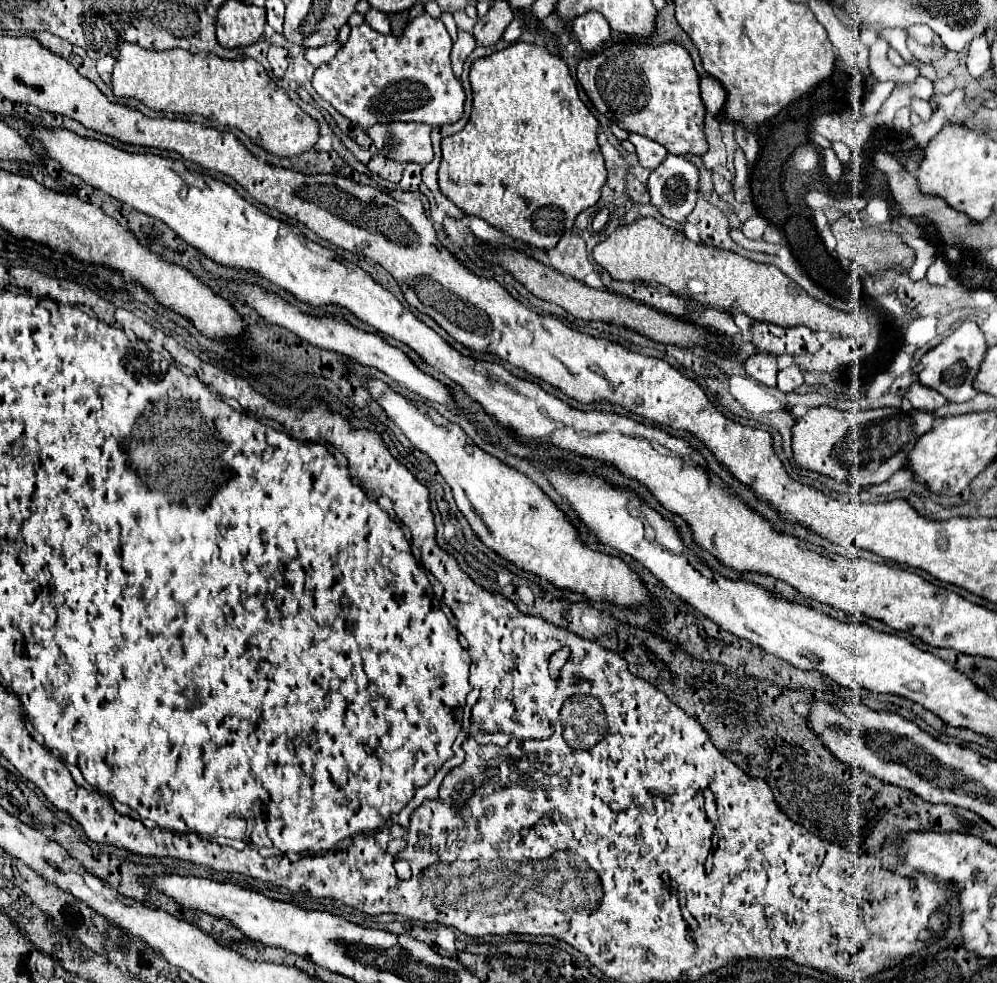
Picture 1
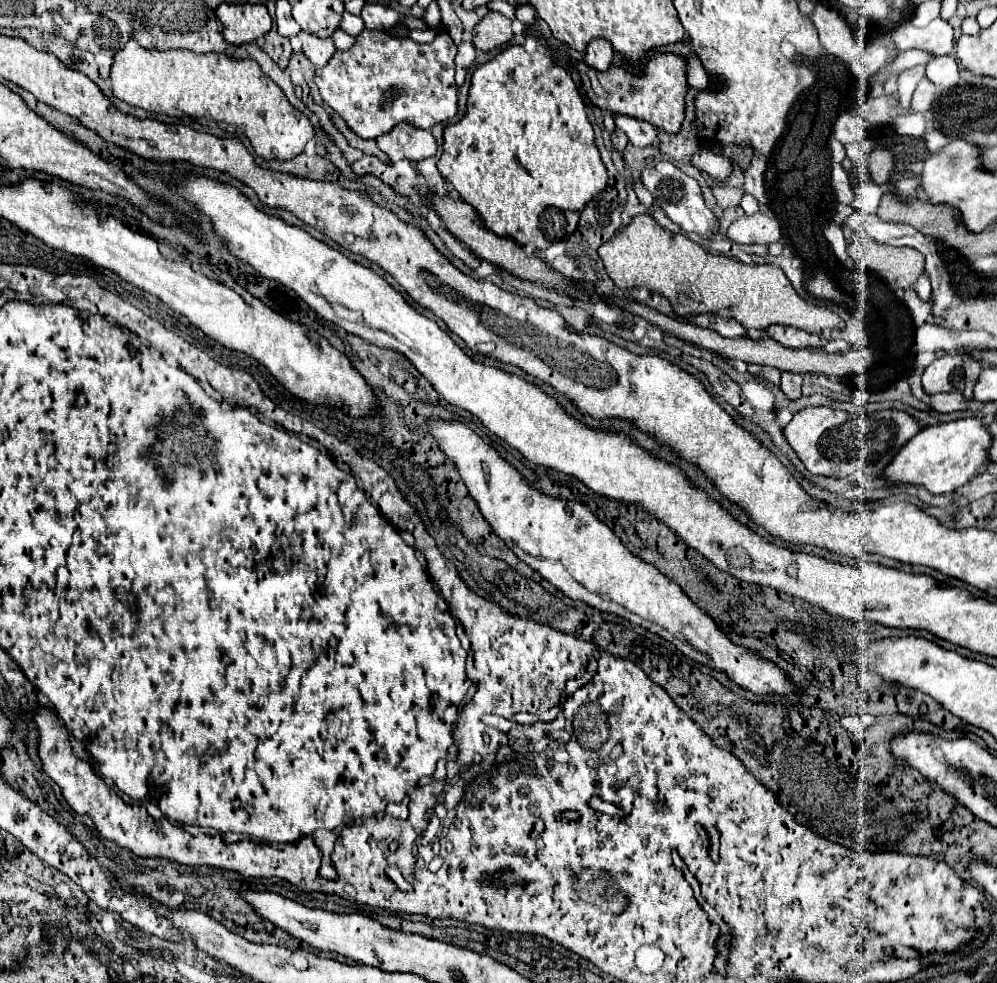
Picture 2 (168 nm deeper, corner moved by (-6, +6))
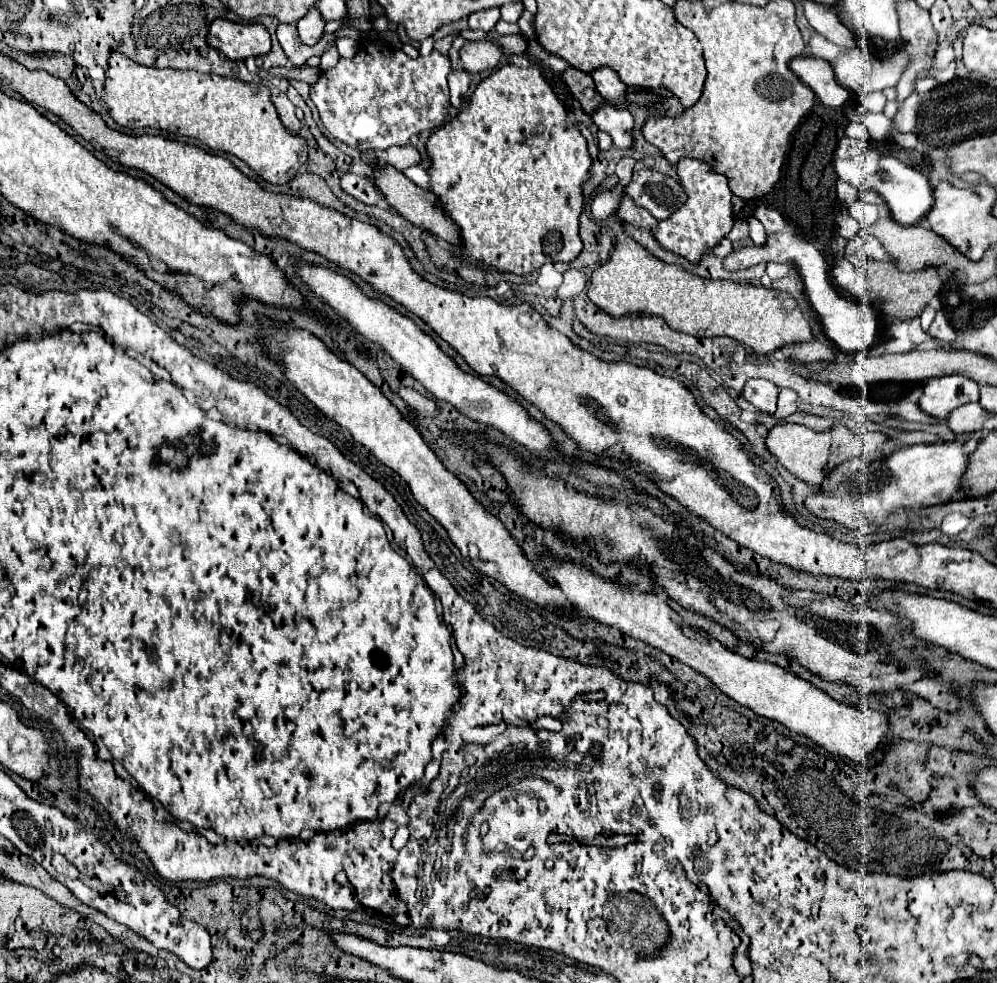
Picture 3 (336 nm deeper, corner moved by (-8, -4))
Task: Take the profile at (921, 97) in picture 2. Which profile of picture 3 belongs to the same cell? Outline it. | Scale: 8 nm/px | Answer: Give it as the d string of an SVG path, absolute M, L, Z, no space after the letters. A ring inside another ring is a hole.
M913 92L903 104L899 106L897 114L891 120L891 134L899 132L913 132L915 130L915 114L919 112L919 96Z

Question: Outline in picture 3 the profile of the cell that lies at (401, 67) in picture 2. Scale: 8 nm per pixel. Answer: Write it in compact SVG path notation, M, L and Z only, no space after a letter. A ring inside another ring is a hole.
M367 42L359 48L355 58L341 58L335 68L321 72L319 80L311 86L311 100L317 106L323 126L333 138L345 142L347 146L355 146L361 152L387 150L391 146L405 146L411 142L411 136L417 136L423 130L435 130L447 120L447 110L451 106L447 86L449 72L449 58L437 50L429 56L419 56L413 60L401 50L387 50L377 42Z

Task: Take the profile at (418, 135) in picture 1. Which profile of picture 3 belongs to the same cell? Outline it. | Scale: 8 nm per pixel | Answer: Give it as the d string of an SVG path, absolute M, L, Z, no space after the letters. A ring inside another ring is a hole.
M397 146L397 148L387 148L387 150L377 150L375 156L377 156L377 160L387 162L397 170L405 170L407 166L421 162L421 156L413 146Z

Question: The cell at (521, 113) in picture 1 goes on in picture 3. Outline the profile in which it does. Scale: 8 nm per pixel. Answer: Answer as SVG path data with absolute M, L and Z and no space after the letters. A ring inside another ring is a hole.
M507 64L499 70L495 70L489 78L485 78L475 92L469 98L469 106L459 112L459 116L453 122L445 122L439 126L427 140L425 150L431 158L431 168L429 178L431 178L431 192L437 196L437 206L459 226L461 232L461 246L457 252L463 262L477 264L483 270L495 270L495 272L513 272L513 274L531 274L533 270L539 270L547 262L571 262L579 256L583 244L579 240L579 214L583 208L583 194L581 194L581 184L589 178L589 168L591 168L591 156L587 152L587 142L581 136L581 132L565 122L567 110L551 90L551 86L545 82L541 70L537 66L529 68L517 68L513 64Z

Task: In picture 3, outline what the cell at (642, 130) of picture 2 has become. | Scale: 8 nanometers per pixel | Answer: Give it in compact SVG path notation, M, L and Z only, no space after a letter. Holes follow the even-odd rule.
M601 106L591 114L593 124L607 132L613 140L613 144L617 148L631 148L633 146L633 116L629 114L627 108L621 108L619 112L615 112L615 108L607 108Z

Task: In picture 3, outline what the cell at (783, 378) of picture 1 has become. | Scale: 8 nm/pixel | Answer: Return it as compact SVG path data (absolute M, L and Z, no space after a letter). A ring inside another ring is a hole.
M783 388L783 390L779 392L777 410L775 410L773 416L775 416L777 420L783 420L783 418L787 418L787 416L791 416L791 414L795 414L795 412L797 412L797 396L795 396L795 392Z

